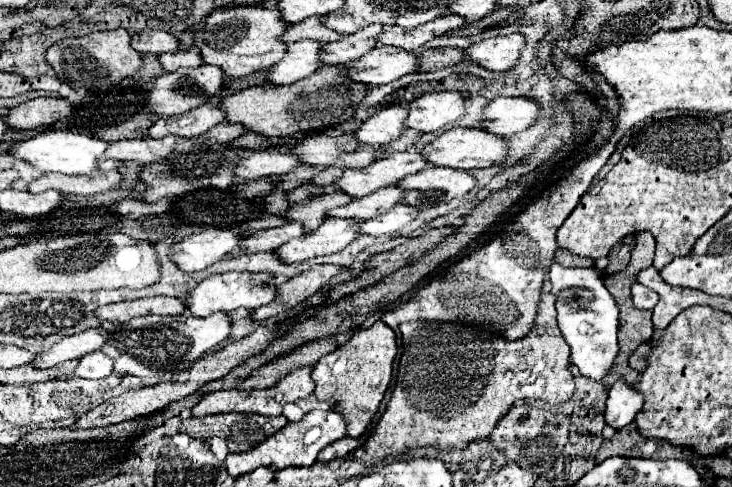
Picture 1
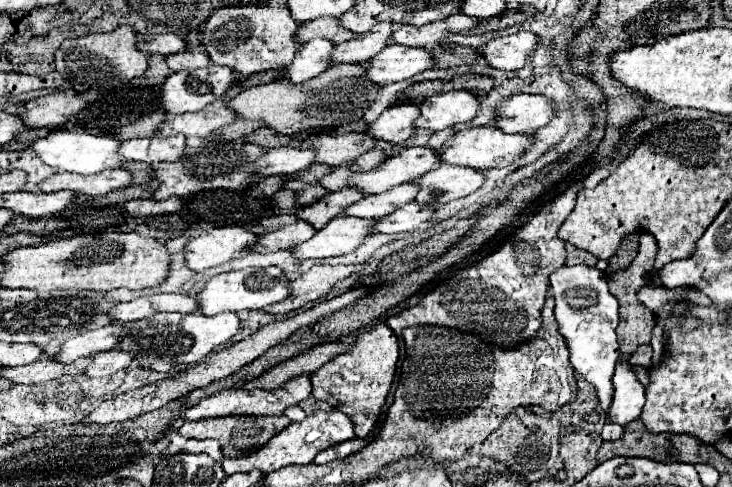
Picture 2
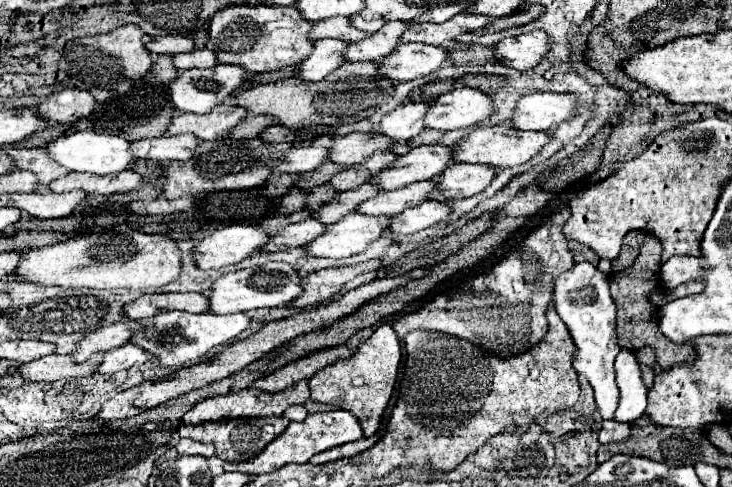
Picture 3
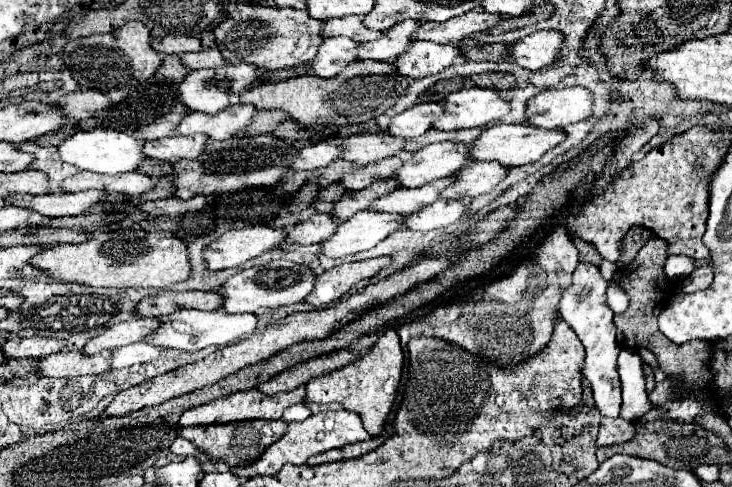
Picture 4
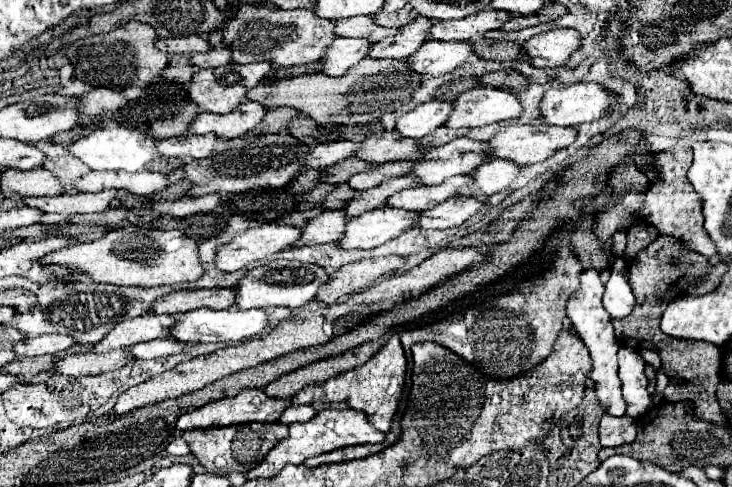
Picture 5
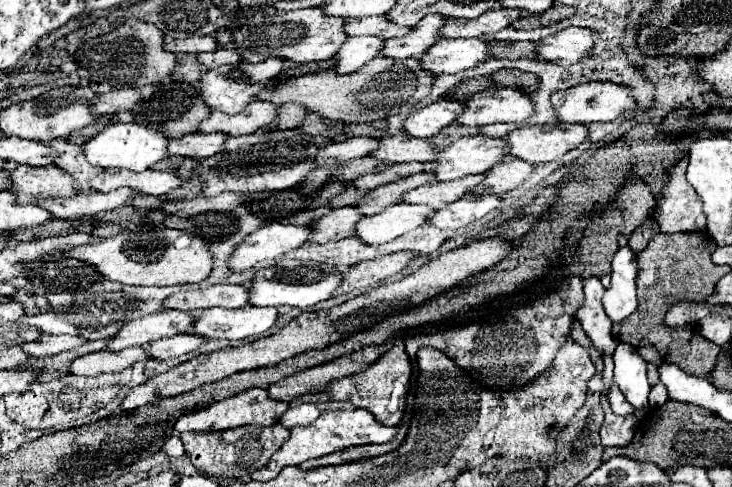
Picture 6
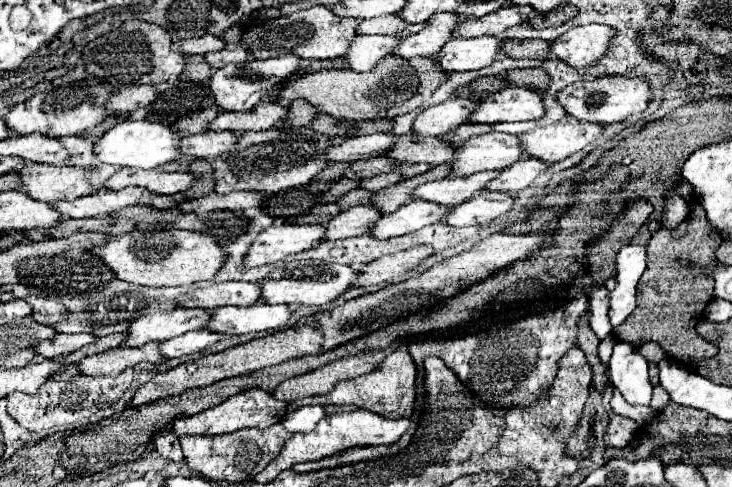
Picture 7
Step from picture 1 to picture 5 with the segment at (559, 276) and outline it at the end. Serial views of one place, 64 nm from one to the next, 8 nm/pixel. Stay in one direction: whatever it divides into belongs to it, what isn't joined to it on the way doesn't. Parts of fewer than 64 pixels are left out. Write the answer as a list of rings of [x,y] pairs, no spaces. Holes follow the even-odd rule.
[[[586,270],[580,276],[580,290],[568,300],[568,318],[572,326],[578,330],[582,342],[586,344],[590,356],[592,356],[592,372],[590,378],[598,384],[596,386],[596,396],[600,400],[600,406],[604,412],[612,416],[624,416],[626,414],[626,404],[620,392],[620,380],[618,380],[618,362],[616,362],[616,352],[620,344],[614,338],[614,328],[612,328],[612,318],[602,306],[602,294],[604,294],[604,284],[600,282],[600,276],[596,270]]]

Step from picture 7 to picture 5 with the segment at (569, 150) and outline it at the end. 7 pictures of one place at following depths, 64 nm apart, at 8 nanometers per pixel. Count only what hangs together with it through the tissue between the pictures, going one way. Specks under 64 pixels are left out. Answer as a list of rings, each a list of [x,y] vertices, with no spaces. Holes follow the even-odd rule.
[[[510,124],[504,126],[496,136],[490,138],[490,154],[516,162],[520,166],[524,164],[538,164],[548,160],[550,156],[554,156],[558,150],[568,148],[570,144],[574,144],[578,138],[578,130],[576,128],[564,128],[564,126],[550,126],[550,124],[530,124],[530,126],[522,126],[522,124]]]

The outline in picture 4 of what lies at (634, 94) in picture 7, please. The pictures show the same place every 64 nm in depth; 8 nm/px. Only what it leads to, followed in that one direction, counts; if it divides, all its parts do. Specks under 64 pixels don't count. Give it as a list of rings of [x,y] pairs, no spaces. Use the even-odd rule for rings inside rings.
[[[584,86],[544,90],[528,102],[528,122],[540,128],[564,128],[588,120],[594,110],[594,94]]]

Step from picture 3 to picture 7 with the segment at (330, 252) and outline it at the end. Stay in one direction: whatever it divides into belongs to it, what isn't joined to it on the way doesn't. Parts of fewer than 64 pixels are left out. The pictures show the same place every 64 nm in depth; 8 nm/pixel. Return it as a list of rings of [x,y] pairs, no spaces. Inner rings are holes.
[[[412,200],[404,206],[400,206],[396,212],[384,214],[372,228],[372,234],[382,240],[394,238],[394,236],[404,236],[404,234],[416,232],[424,226],[444,220],[444,216],[448,212],[450,212],[450,208],[444,208],[440,204],[430,204],[426,200]]]

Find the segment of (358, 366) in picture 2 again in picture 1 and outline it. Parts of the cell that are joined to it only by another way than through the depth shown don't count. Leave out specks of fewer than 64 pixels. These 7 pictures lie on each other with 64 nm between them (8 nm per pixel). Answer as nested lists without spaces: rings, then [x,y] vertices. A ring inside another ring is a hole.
[[[374,322],[370,328],[356,328],[348,344],[336,352],[324,356],[312,370],[316,384],[314,396],[330,404],[332,410],[340,412],[348,424],[348,436],[360,438],[370,426],[386,390],[392,380],[392,364],[398,354],[396,336],[384,322]]]

